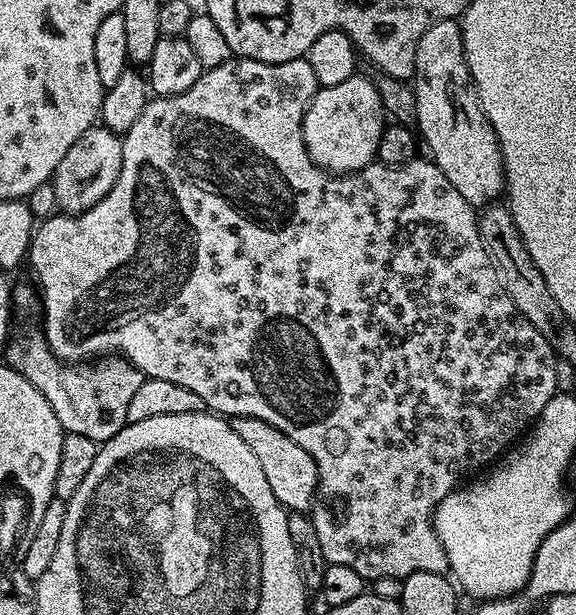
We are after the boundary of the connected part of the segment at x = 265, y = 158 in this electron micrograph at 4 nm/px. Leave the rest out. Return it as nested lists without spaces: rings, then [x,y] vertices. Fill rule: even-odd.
[[[231,57],[224,65],[203,70],[196,85],[192,85],[184,93],[151,98],[146,108],[136,117],[134,124],[124,132],[122,168],[116,177],[116,185],[112,185],[110,192],[98,204],[92,205],[92,209],[80,215],[55,213],[49,219],[41,220],[30,240],[28,264],[30,263],[35,277],[38,278],[36,287],[40,292],[40,303],[50,303],[50,319],[70,319],[70,323],[74,323],[74,327],[50,327],[50,334],[46,336],[46,339],[50,343],[51,351],[63,361],[90,361],[95,357],[121,353],[131,365],[142,372],[145,378],[172,381],[172,385],[184,385],[184,389],[192,389],[192,393],[196,393],[196,397],[200,397],[200,401],[204,401],[211,412],[223,417],[240,415],[256,417],[260,421],[268,421],[268,425],[280,429],[280,433],[292,437],[292,441],[296,441],[296,445],[300,445],[300,449],[304,449],[304,453],[312,457],[318,470],[318,494],[308,516],[315,525],[317,536],[320,537],[322,557],[326,563],[348,565],[348,569],[356,569],[356,573],[360,573],[360,577],[367,581],[382,577],[405,579],[406,576],[417,571],[446,575],[450,566],[448,557],[444,553],[444,545],[440,545],[440,537],[436,537],[434,510],[438,507],[438,503],[444,501],[448,493],[455,491],[463,480],[489,468],[533,424],[538,414],[544,409],[544,405],[548,405],[550,398],[559,390],[560,360],[549,347],[548,341],[536,329],[532,329],[532,325],[520,313],[520,309],[512,305],[512,297],[508,297],[500,277],[496,277],[496,269],[492,269],[492,261],[480,241],[478,215],[475,208],[471,207],[468,201],[464,201],[464,197],[460,197],[460,192],[452,186],[452,181],[448,181],[448,177],[440,173],[440,169],[433,161],[415,157],[402,167],[385,167],[383,163],[375,161],[369,163],[364,169],[351,171],[349,175],[336,175],[314,164],[304,145],[302,118],[308,109],[310,98],[314,96],[319,86],[320,78],[313,73],[312,66],[309,65],[306,57],[293,59],[287,63],[268,63],[260,59]],[[254,75],[278,75],[278,87],[270,91],[270,87],[266,87],[266,83],[258,83]],[[62,291],[70,291],[70,295],[62,299]]]

